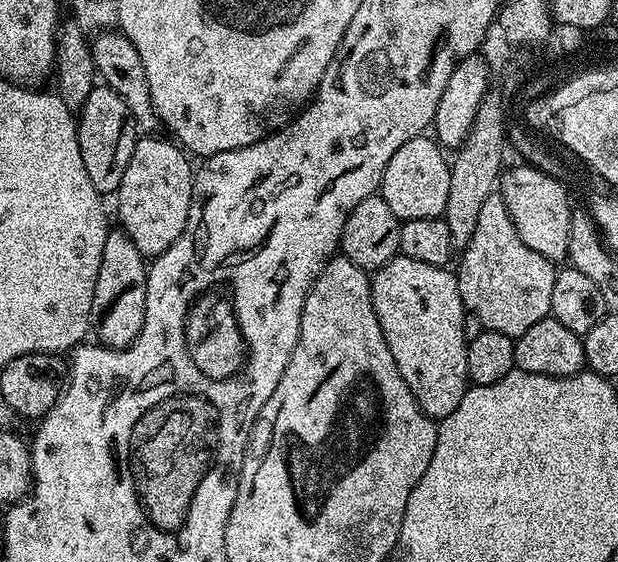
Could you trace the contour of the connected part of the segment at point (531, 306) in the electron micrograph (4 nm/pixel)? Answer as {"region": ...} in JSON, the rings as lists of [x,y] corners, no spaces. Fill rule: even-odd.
{"region":[[[499,192],[490,195],[478,211],[478,224],[470,243],[462,250],[460,269],[455,270],[458,291],[469,314],[481,320],[483,328],[493,329],[510,338],[517,338],[530,331],[534,323],[552,312],[550,295],[554,295],[554,279],[557,266],[546,255],[530,251],[522,243],[522,235],[510,219],[503,196]]]}

